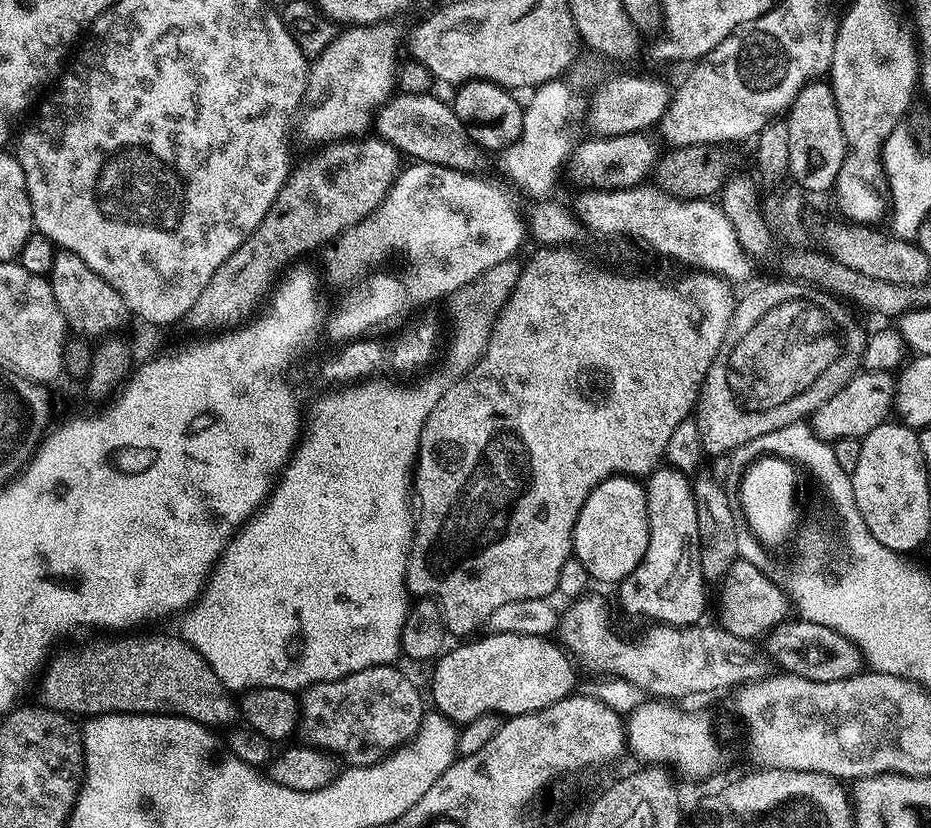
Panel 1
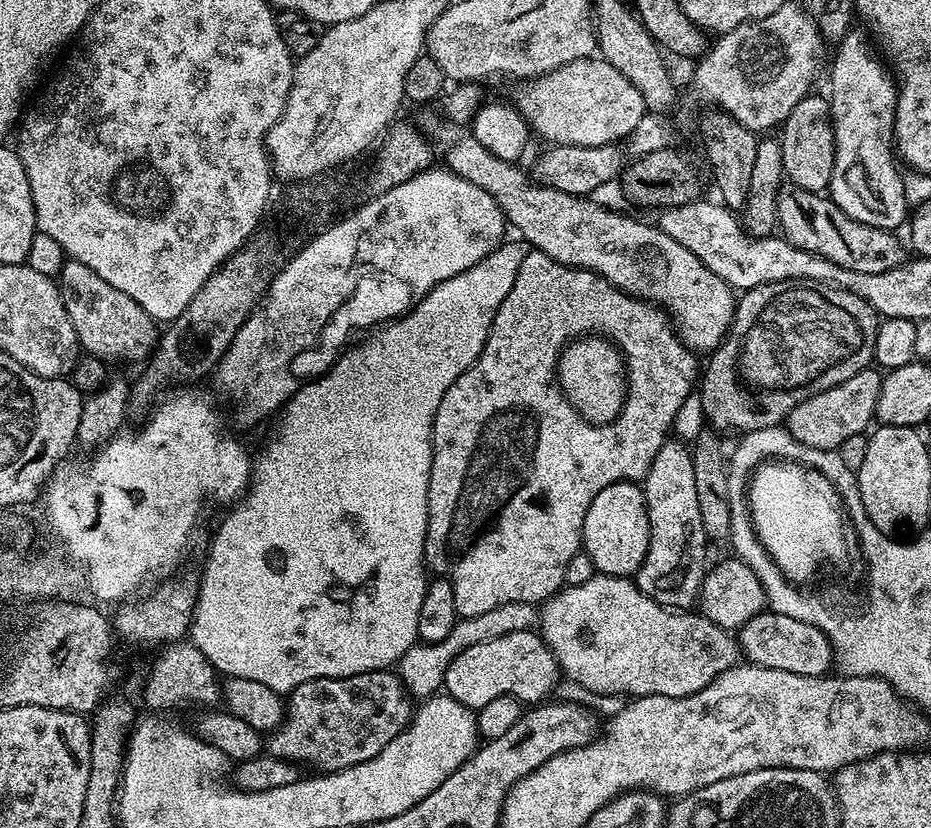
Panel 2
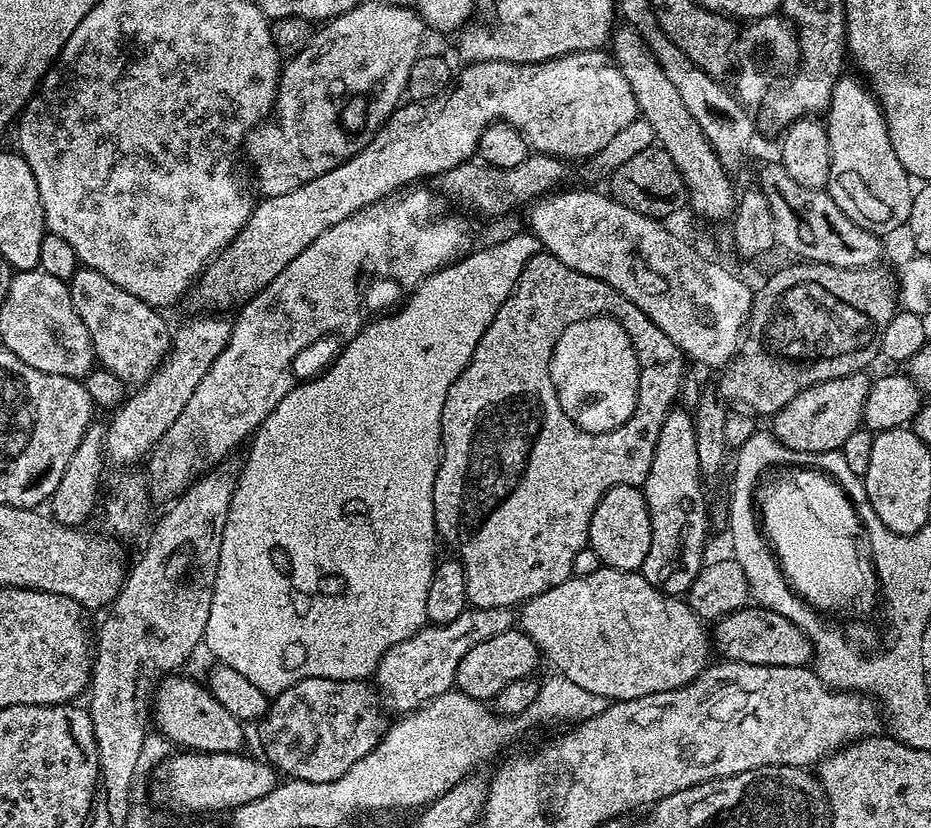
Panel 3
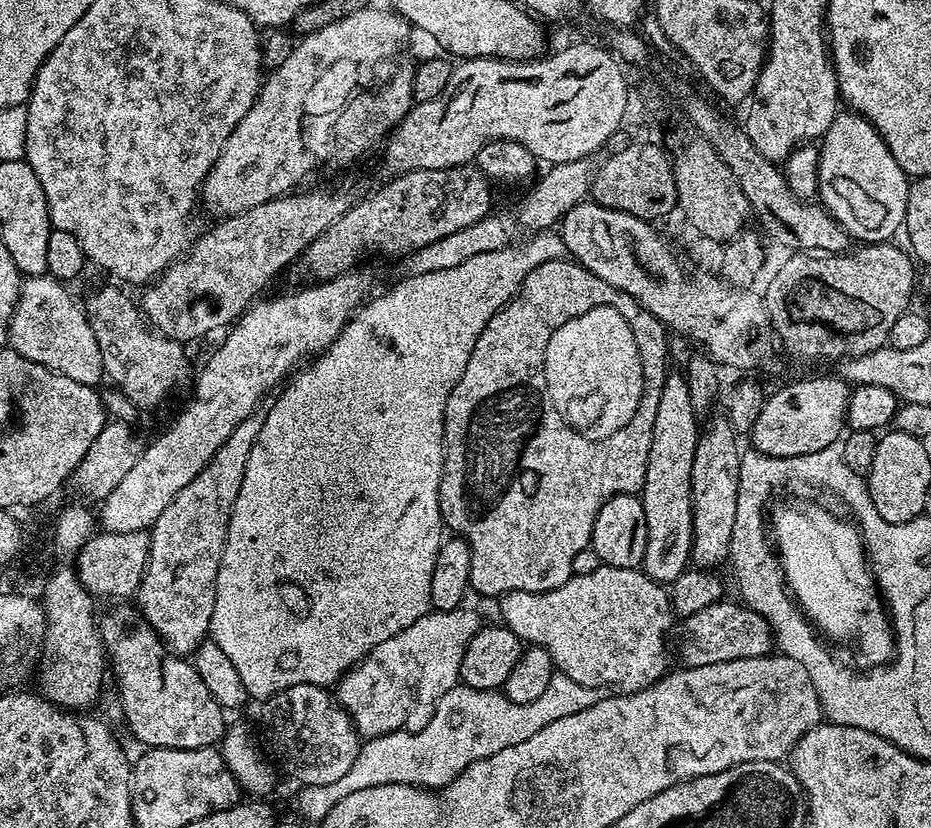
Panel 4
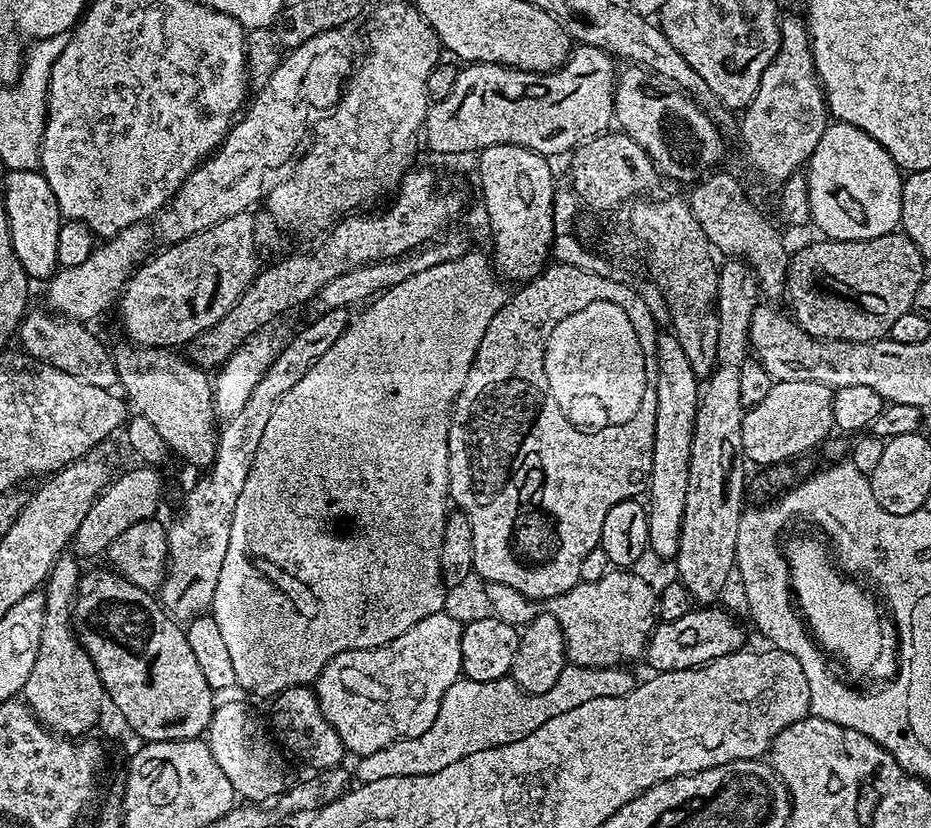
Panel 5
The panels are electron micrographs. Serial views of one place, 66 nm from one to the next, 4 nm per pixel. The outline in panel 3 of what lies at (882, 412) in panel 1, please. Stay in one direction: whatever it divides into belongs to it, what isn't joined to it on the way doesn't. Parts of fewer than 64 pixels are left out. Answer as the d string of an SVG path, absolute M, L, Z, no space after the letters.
M867 371L855 372L830 382L818 382L810 390L802 390L798 398L790 398L782 410L770 420L770 431L782 446L799 452L835 452L843 449L846 438L862 427L866 394L872 380Z

